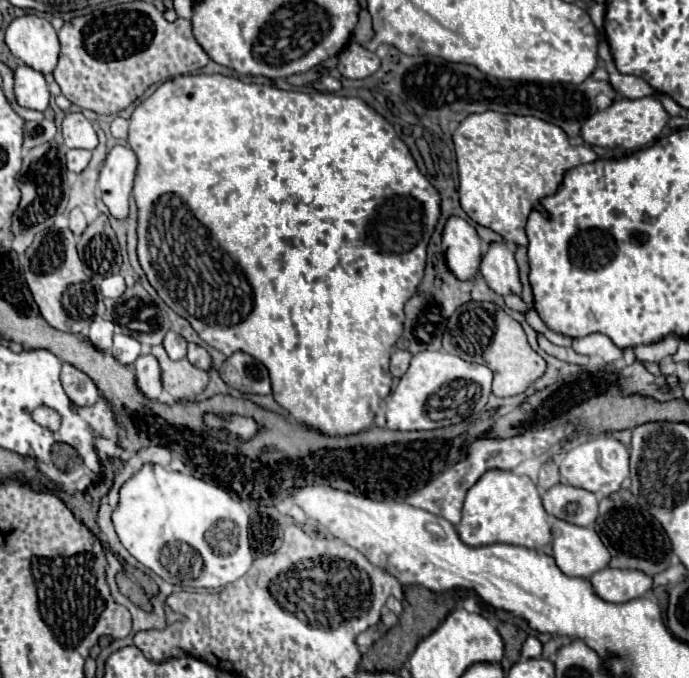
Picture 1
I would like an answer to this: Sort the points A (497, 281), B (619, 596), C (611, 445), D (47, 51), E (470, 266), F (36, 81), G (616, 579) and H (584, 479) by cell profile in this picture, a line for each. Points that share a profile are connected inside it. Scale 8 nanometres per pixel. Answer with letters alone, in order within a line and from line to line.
A
B G
C H
D
E
F

